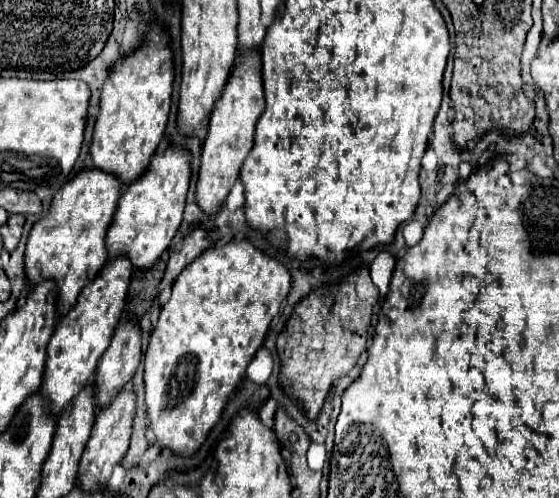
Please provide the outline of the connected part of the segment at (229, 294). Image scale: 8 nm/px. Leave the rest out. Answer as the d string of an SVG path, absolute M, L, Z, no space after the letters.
M247 239L231 241L223 247L209 247L181 271L175 279L171 299L161 309L143 357L149 429L163 449L171 449L179 455L193 455L199 449L211 427L219 421L229 395L245 377L245 369L263 345L271 319L277 315L289 289L289 269L277 257L265 255Z

